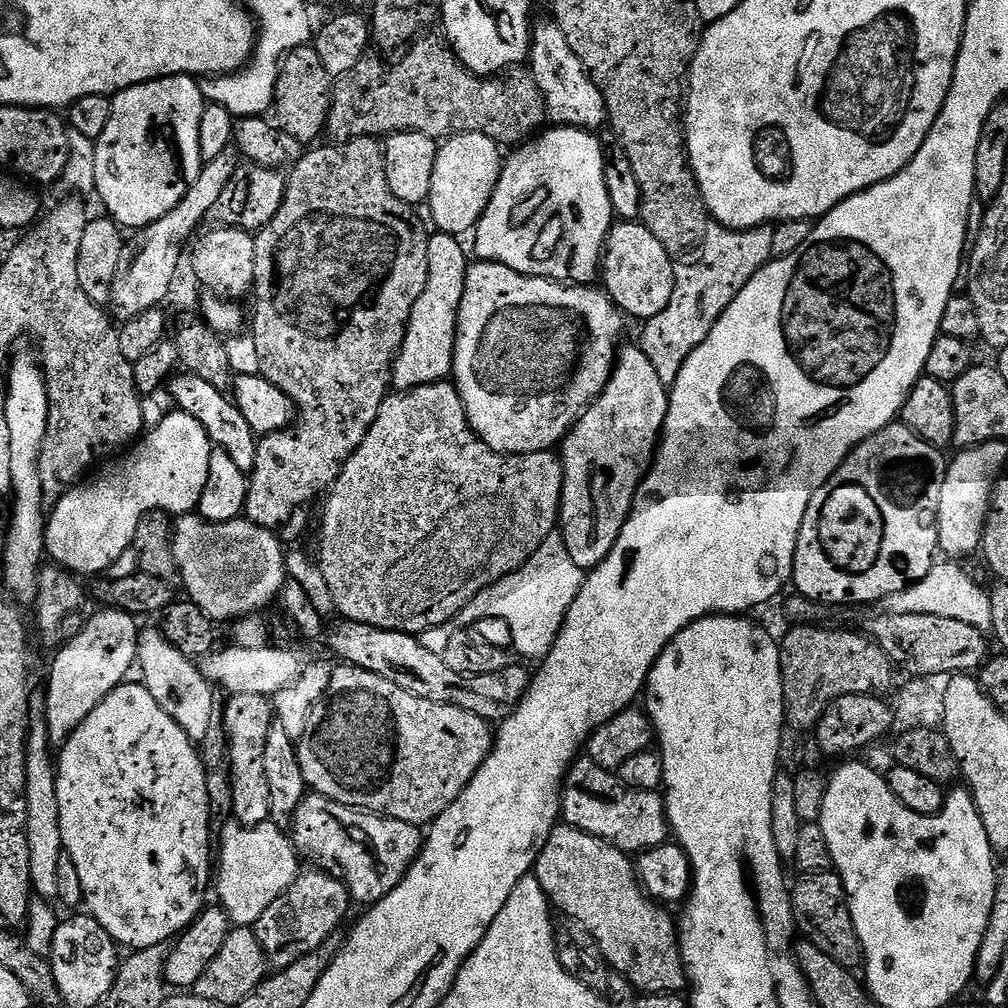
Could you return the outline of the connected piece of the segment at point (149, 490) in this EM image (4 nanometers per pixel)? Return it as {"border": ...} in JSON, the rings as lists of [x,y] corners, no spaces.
{"border":[[[179,410],[169,411],[158,425],[143,433],[142,439],[135,447],[119,457],[121,460],[117,464],[105,463],[99,471],[92,474],[97,476],[89,475],[83,482],[73,484],[55,501],[53,508],[56,509],[53,512],[51,509],[44,529],[47,555],[51,559],[53,556],[56,559],[53,561],[59,567],[81,577],[95,577],[97,574],[107,573],[109,566],[118,558],[122,558],[127,548],[133,547],[138,522],[142,522],[147,512],[167,510],[173,517],[179,518],[199,509],[202,490],[210,474],[210,454],[213,447],[212,440],[206,430],[202,430],[202,422],[198,422],[198,418],[190,418],[190,414]]]}

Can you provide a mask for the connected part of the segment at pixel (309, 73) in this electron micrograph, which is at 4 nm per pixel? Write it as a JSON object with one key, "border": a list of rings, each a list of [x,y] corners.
{"border":[[[315,46],[295,48],[289,56],[284,57],[276,87],[274,116],[285,137],[292,139],[293,136],[298,143],[311,145],[316,142],[311,140],[325,135],[333,87],[334,77],[328,73],[326,66],[322,66],[322,58],[318,58]]]}

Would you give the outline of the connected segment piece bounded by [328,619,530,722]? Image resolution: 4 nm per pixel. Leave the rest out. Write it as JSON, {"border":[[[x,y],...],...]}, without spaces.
{"border":[[[341,619],[339,623],[340,625],[333,630],[328,644],[342,659],[340,661],[345,665],[378,674],[394,682],[394,686],[402,686],[402,690],[414,694],[417,698],[442,702],[446,706],[458,706],[462,710],[470,710],[470,714],[478,714],[478,718],[489,722],[502,722],[516,710],[528,692],[530,672],[523,668],[523,663],[509,663],[506,674],[495,672],[467,676],[458,674],[458,670],[450,670],[443,656],[426,650],[426,646],[422,646],[420,639],[413,633],[386,630],[346,619]]]}

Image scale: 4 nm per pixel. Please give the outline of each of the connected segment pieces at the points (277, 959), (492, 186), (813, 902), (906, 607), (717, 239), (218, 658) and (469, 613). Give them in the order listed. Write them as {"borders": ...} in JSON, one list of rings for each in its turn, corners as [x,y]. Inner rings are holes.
{"borders":[[[[301,871],[290,888],[267,907],[266,912],[258,918],[254,925],[258,942],[263,946],[264,954],[268,957],[269,965],[273,969],[279,970],[290,966],[298,962],[298,958],[302,958],[305,952],[313,952],[315,948],[321,948],[331,936],[337,935],[336,927],[348,916],[348,904],[350,905],[348,885],[343,879],[333,875],[331,871],[316,871],[320,872]]],[[[481,132],[451,135],[437,147],[434,162],[434,182],[430,182],[430,194],[426,208],[432,211],[435,227],[457,238],[463,232],[471,233],[484,216],[486,206],[500,181],[502,167],[501,145],[486,138]]],[[[835,870],[819,872],[818,874],[803,873],[797,884],[791,885],[792,909],[796,919],[799,935],[808,940],[822,954],[830,954],[839,964],[859,965],[862,960],[860,939],[848,909],[848,902],[844,894],[844,883],[840,873]]],[[[944,562],[948,564],[933,563],[930,574],[926,574],[926,578],[922,578],[918,582],[914,582],[910,587],[903,588],[898,594],[890,594],[882,601],[884,612],[890,614],[938,614],[938,618],[954,618],[957,622],[970,622],[970,626],[974,626],[978,630],[987,633],[992,627],[992,615],[990,614],[990,606],[992,598],[989,589],[983,588],[978,584],[964,568],[959,568],[959,563]]],[[[709,227],[702,243],[699,245],[700,264],[680,264],[676,269],[674,295],[670,297],[670,306],[662,310],[654,318],[643,325],[644,333],[638,340],[638,347],[650,358],[650,366],[658,373],[658,378],[666,386],[678,378],[678,370],[682,370],[682,362],[690,358],[690,354],[714,330],[714,322],[722,318],[722,314],[738,298],[742,286],[769,260],[773,259],[774,227],[763,228],[725,228]]],[[[235,646],[222,648],[209,652],[199,661],[200,672],[208,679],[209,684],[217,689],[225,688],[232,696],[262,694],[272,698],[276,692],[282,691],[300,679],[302,663],[300,664],[299,658],[294,653],[287,652],[284,648],[274,648],[274,646],[256,650]]],[[[559,531],[551,532],[546,542],[534,550],[523,566],[479,592],[457,614],[455,627],[468,630],[482,618],[502,618],[514,634],[514,652],[525,656],[520,657],[525,661],[543,661],[562,630],[570,606],[574,606],[574,598],[578,598],[585,575],[585,569],[580,568],[574,558],[570,558],[570,550],[566,550],[566,542],[560,537]]]]}

